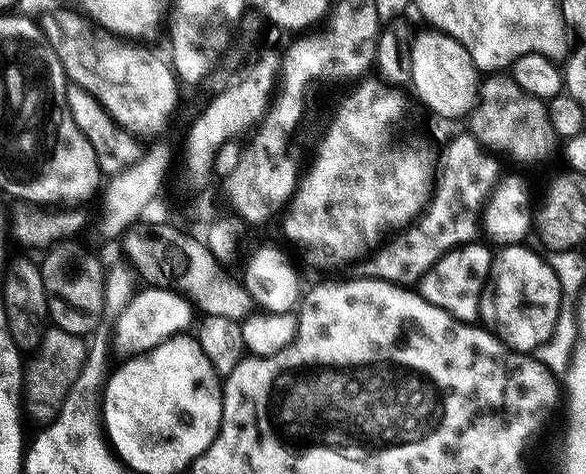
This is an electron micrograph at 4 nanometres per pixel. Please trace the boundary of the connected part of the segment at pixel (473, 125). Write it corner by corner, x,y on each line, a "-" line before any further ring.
489,75
480,82
477,103
468,114
468,121
468,132
484,149
502,158
510,157
521,165
537,165
559,149
559,139
555,127
551,127
546,102
535,99
535,95
527,95
527,91
508,75

